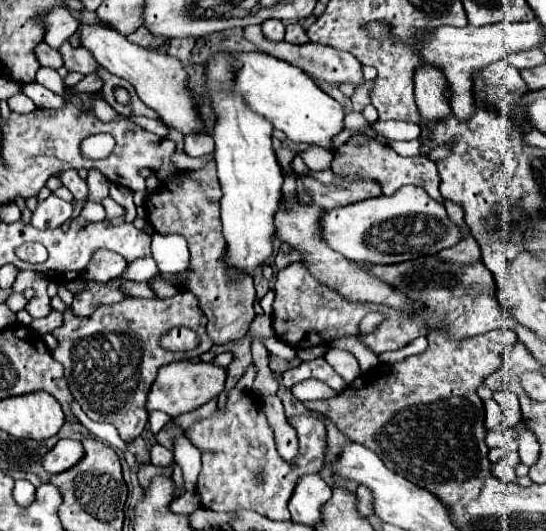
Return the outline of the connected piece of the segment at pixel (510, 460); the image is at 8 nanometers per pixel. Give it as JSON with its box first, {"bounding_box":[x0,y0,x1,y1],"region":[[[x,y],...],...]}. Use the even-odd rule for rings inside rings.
{"bounding_box":[493,455,521,481],"region":[[[507,455],[499,463],[493,465],[493,473],[499,475],[499,479],[503,479],[503,481],[515,481],[515,469],[519,463],[521,463],[521,459],[517,455]]]}

